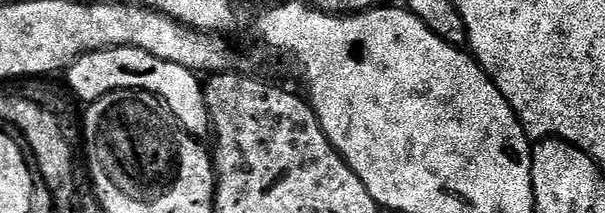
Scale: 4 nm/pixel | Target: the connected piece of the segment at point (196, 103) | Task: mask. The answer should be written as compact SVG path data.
M103 48L97 52L88 52L67 68L67 76L69 84L67 87L77 101L91 102L111 92L125 90L149 92L152 96L159 96L164 101L164 105L171 110L176 121L190 135L204 138L204 135L212 132L212 119L210 110L206 106L201 77L197 73L186 70L186 66L178 66L174 62L154 58L154 54L146 54L146 50Z

